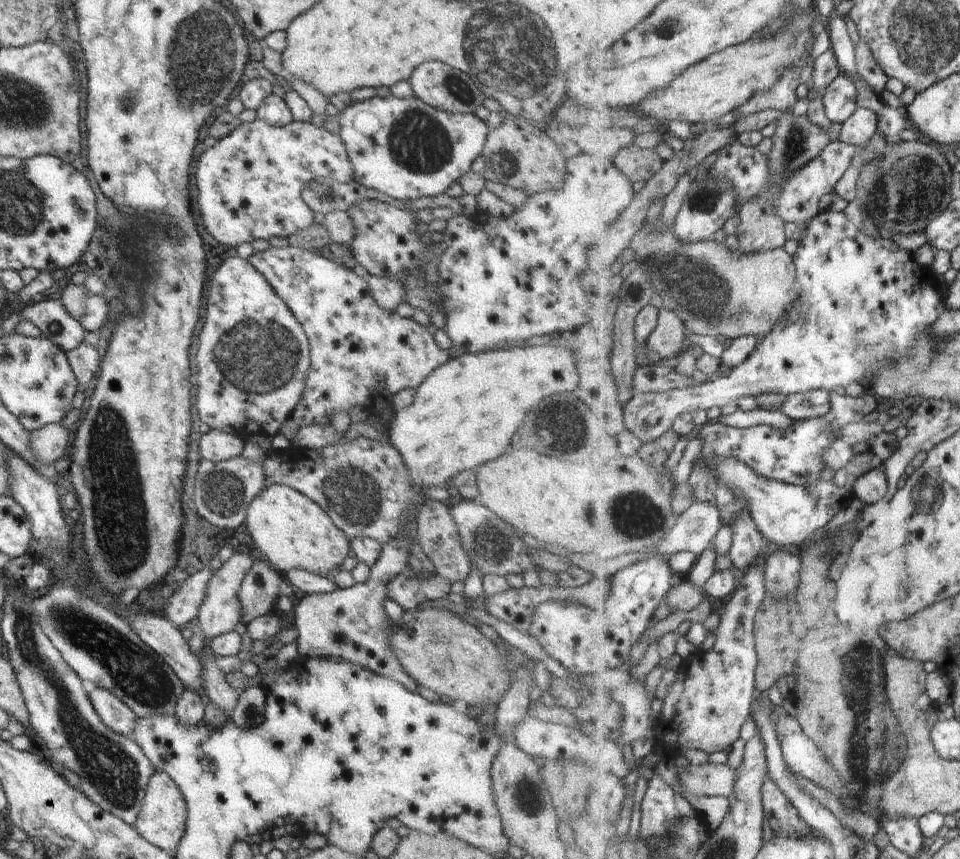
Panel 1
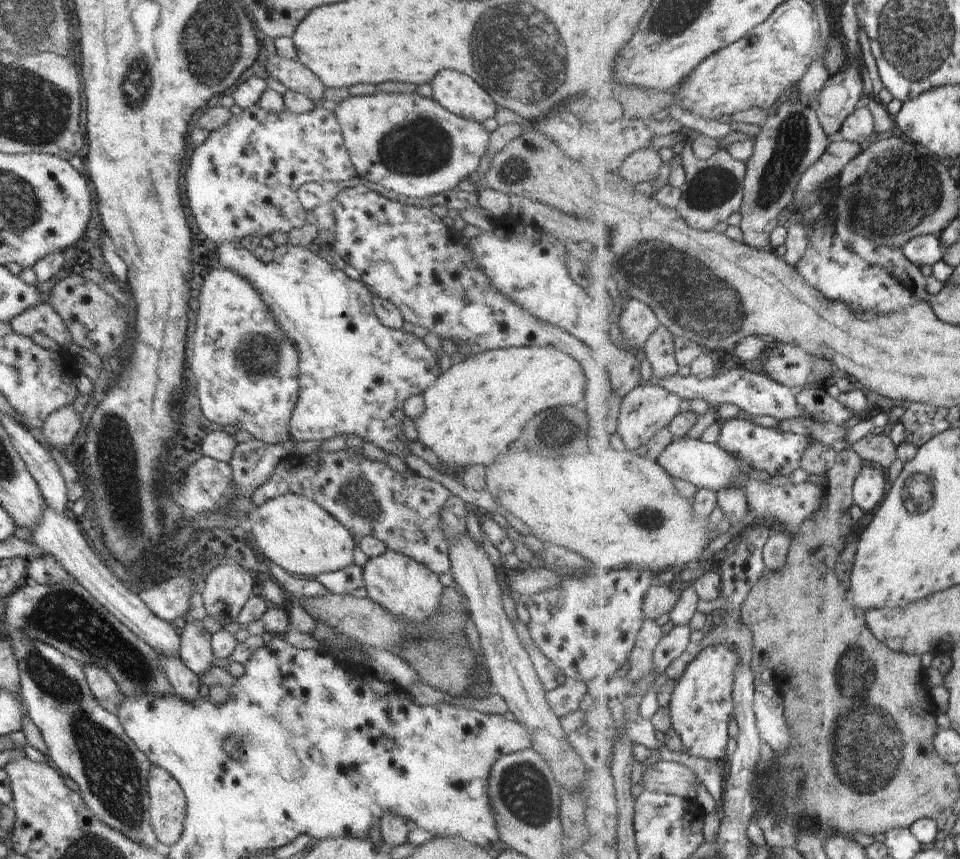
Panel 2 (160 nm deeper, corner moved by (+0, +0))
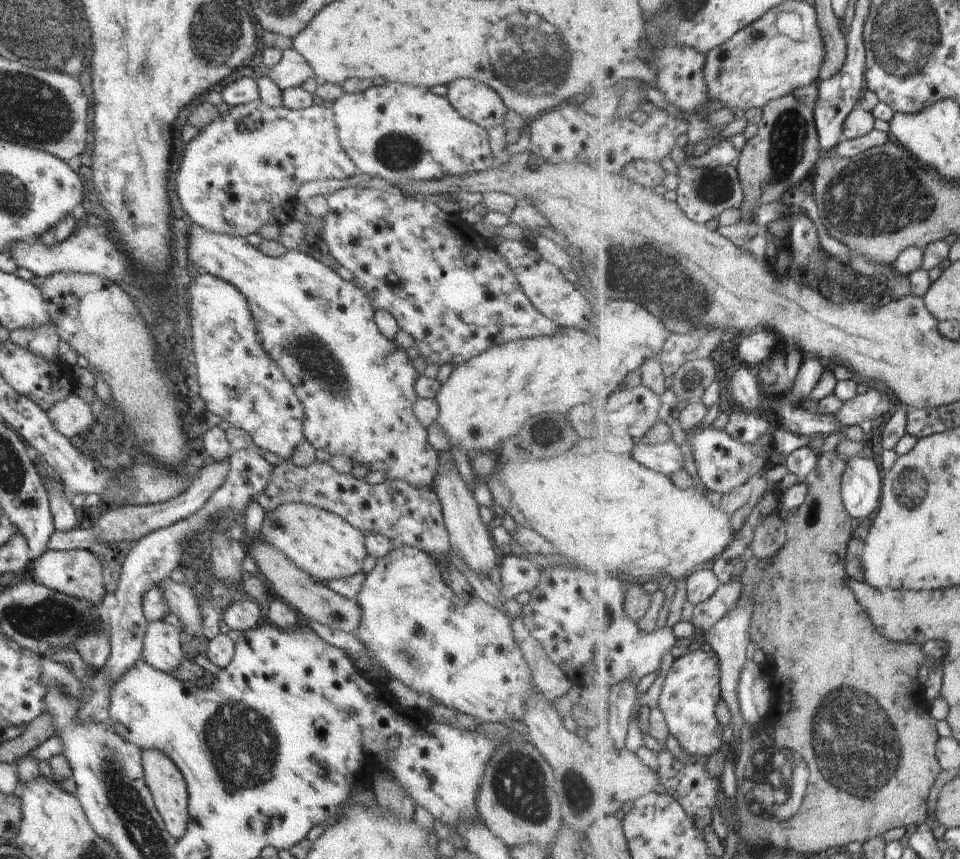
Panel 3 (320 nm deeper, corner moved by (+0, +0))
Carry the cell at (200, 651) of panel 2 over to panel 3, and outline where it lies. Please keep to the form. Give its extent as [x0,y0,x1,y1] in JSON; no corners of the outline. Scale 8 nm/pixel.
[157,577,202,637]

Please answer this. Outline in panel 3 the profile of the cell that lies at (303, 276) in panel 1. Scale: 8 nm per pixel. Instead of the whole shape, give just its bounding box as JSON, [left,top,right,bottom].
[187,223,440,489]

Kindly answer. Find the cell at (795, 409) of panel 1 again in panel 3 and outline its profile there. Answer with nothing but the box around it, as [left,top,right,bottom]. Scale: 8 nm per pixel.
[834,387,892,426]

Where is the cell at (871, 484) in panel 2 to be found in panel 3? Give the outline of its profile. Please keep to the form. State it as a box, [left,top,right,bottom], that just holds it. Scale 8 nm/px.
[842,453,884,520]

